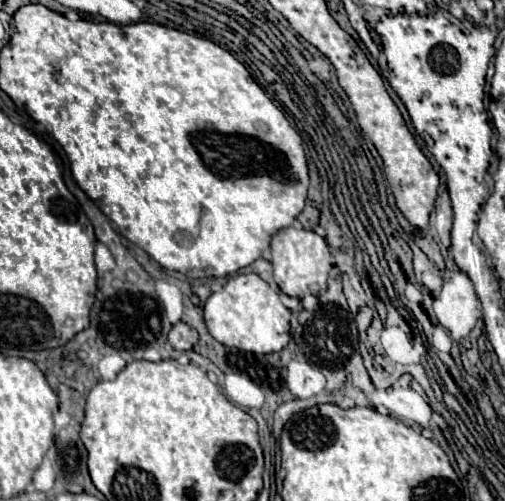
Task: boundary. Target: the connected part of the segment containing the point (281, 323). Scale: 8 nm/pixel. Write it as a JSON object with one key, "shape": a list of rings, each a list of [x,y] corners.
{"shape":[[[236,275],[228,283],[212,293],[204,303],[204,319],[210,335],[226,347],[266,355],[282,351],[290,341],[290,311],[282,305],[278,293],[258,275]]]}

